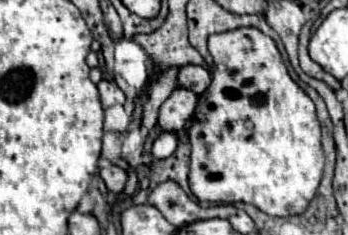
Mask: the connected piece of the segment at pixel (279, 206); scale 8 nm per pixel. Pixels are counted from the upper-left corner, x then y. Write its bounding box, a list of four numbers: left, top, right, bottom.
[190,27,324,217]

